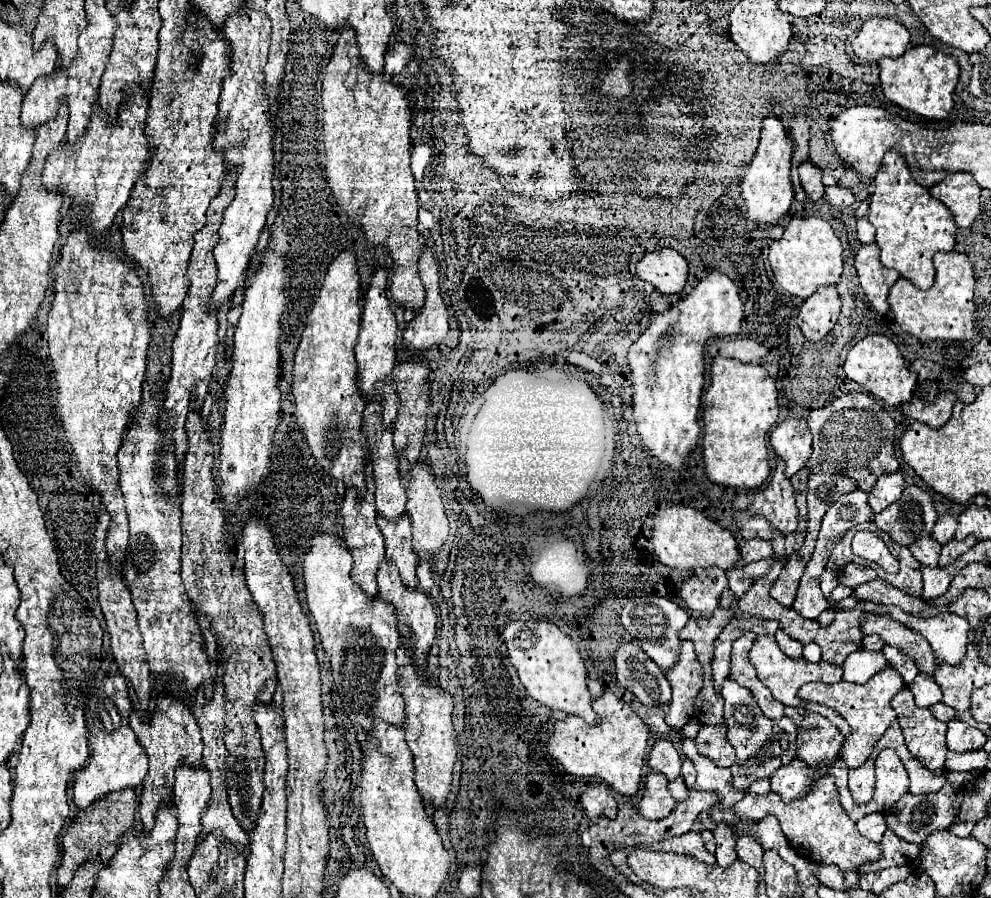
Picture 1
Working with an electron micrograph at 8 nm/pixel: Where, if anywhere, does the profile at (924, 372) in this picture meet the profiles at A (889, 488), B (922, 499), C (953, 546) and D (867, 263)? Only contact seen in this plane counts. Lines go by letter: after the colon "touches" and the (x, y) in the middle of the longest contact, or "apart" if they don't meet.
A: apart
B: apart
C: apart
D: apart

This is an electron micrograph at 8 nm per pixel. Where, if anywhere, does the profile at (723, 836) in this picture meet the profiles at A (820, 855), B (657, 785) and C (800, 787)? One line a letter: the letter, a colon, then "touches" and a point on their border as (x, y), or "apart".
A: touches (726, 823)
B: apart
C: apart

